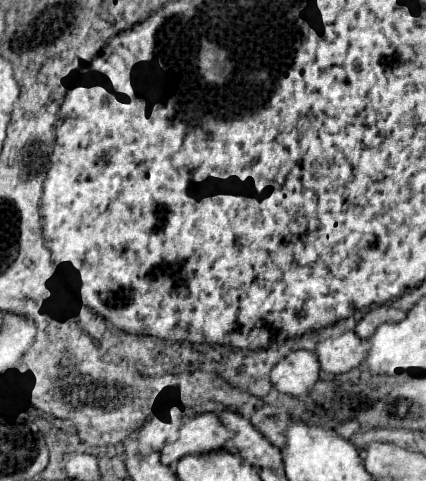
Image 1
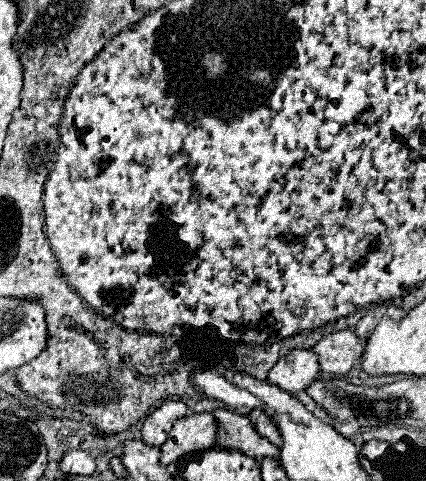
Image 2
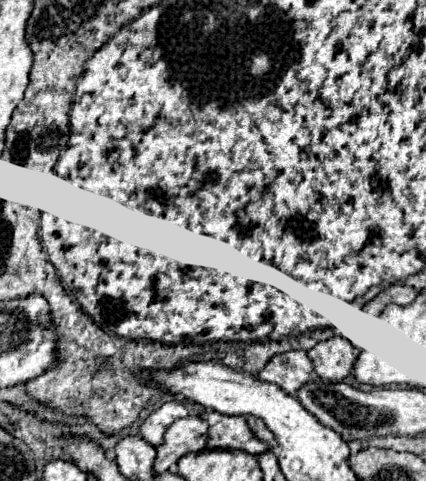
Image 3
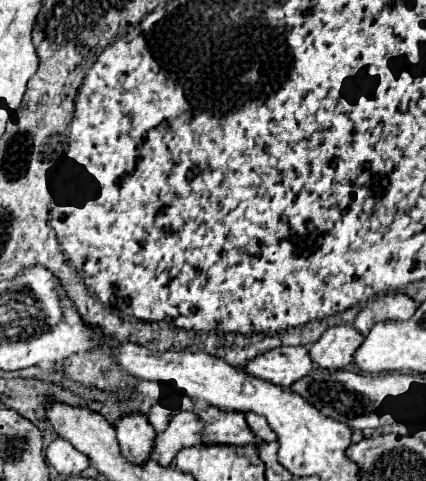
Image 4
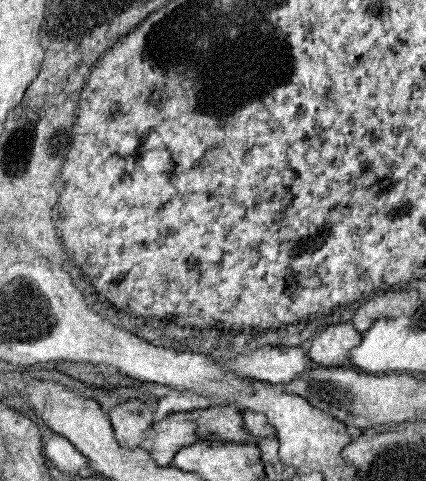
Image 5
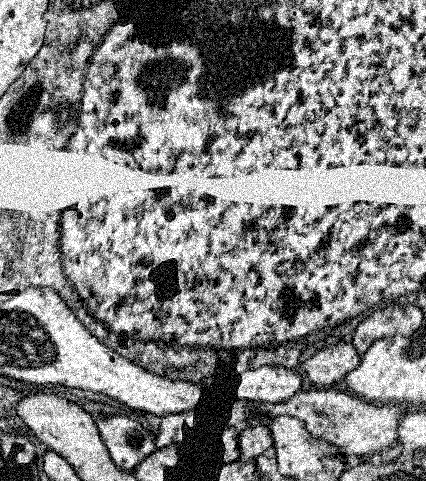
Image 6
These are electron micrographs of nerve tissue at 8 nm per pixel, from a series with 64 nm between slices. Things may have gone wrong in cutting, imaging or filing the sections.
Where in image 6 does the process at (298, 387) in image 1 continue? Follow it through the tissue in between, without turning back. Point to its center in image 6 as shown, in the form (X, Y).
(270, 385)

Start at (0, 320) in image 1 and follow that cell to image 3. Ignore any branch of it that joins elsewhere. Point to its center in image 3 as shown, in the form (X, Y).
(2, 343)

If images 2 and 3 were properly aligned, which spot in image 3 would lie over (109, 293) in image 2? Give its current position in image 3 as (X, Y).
(103, 307)

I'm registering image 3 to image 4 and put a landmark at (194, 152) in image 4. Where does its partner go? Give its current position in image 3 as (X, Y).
(200, 139)

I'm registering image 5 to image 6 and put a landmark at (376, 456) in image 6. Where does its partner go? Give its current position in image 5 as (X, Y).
(378, 424)

